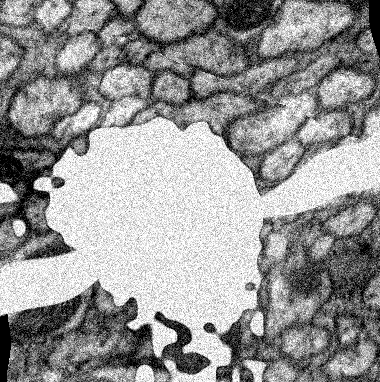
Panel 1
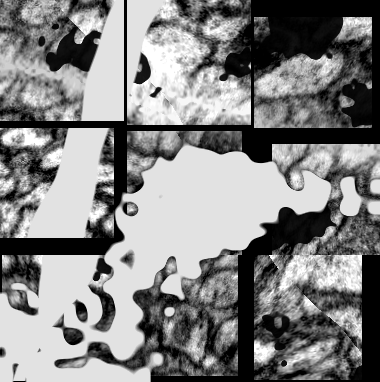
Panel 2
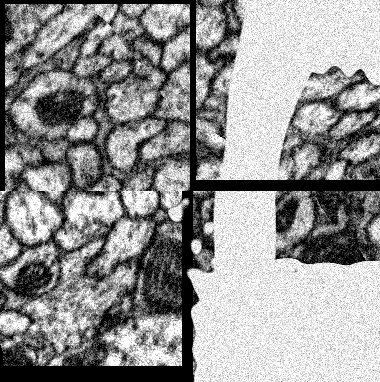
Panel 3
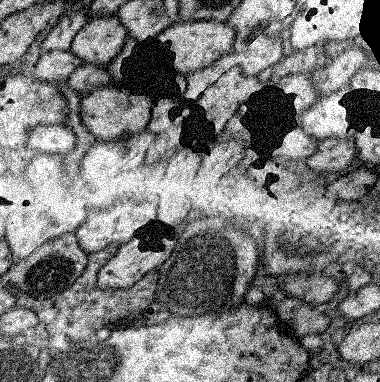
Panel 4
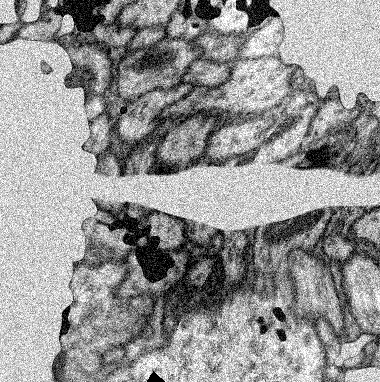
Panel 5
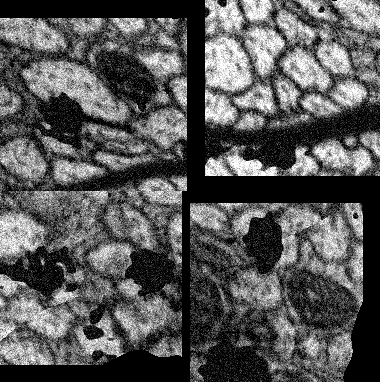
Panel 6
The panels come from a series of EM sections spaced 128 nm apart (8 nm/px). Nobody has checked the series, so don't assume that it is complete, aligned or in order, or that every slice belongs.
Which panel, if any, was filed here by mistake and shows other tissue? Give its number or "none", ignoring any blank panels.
none

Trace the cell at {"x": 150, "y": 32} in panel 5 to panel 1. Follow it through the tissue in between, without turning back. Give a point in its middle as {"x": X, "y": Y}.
{"x": 108, "y": 58}

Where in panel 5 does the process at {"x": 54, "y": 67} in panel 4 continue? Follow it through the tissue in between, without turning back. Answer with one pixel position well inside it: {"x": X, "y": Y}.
{"x": 111, "y": 37}

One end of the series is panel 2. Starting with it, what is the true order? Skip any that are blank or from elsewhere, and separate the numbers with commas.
2, 6, 1, 4, 3, 5

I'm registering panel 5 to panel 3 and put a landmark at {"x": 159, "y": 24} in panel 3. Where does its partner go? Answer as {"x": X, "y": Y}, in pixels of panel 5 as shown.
{"x": 220, "y": 31}

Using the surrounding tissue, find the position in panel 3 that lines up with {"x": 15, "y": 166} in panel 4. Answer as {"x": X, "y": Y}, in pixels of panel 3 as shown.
{"x": 46, "y": 166}

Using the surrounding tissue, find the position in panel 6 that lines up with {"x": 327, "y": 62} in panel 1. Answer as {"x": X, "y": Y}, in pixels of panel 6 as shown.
{"x": 31, "y": 115}

